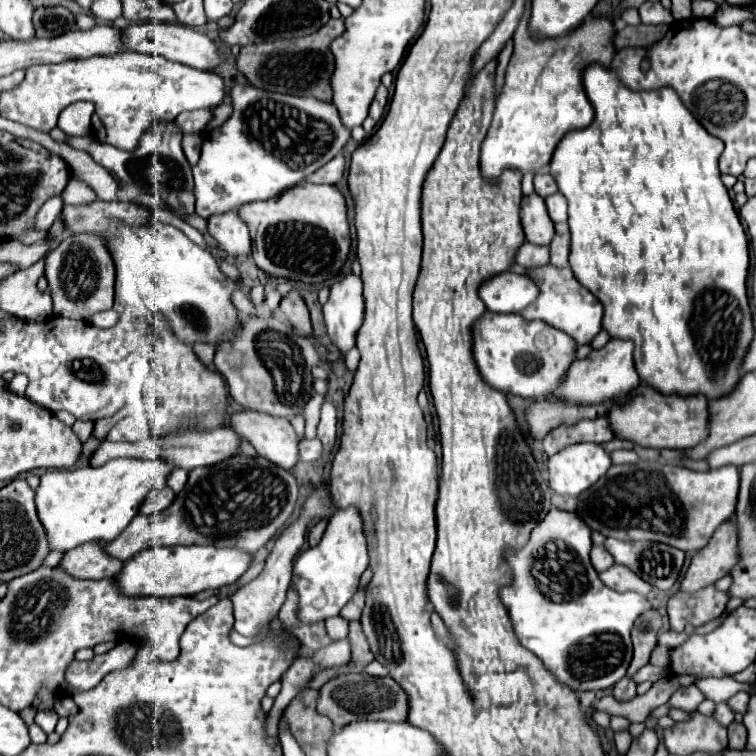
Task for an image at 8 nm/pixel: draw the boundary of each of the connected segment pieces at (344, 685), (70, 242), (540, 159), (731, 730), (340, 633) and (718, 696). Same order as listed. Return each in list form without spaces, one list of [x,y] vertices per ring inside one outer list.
[[[342,674],[332,678],[322,686],[318,698],[318,712],[328,716],[334,722],[334,728],[340,730],[356,720],[390,720],[390,722],[406,722],[408,718],[408,696],[404,690],[394,684],[390,676],[378,678],[370,674]]]
[[[80,234],[64,238],[46,254],[44,276],[54,300],[56,316],[88,320],[92,314],[110,310],[114,304],[114,262],[104,244],[104,236]]]
[[[530,8],[528,12],[524,12],[524,20],[520,20],[520,28],[516,28],[516,36],[514,36],[514,54],[510,58],[510,64],[506,68],[506,74],[504,74],[504,86],[496,98],[496,110],[494,110],[494,118],[492,118],[492,124],[486,132],[486,138],[482,142],[482,158],[480,158],[480,164],[482,164],[482,174],[486,178],[496,178],[502,174],[502,170],[520,170],[522,174],[526,172],[540,172],[546,168],[546,164],[550,164],[550,158],[558,146],[558,142],[572,130],[580,130],[580,128],[586,128],[592,120],[594,120],[594,108],[586,96],[586,90],[584,90],[584,84],[582,84],[582,72],[586,66],[590,64],[602,64],[604,68],[610,66],[612,62],[612,56],[616,52],[614,48],[614,36],[616,36],[616,24],[612,18],[592,18],[592,20],[586,20],[584,24],[580,24],[580,28],[576,32],[568,32],[568,36],[560,36],[560,40],[532,40],[532,36],[528,36],[528,16],[530,16]]]
[[[732,722],[730,726],[728,726],[728,740],[730,740],[730,744],[728,744],[728,748],[732,748],[732,750],[742,750],[744,746],[746,746],[746,726],[742,724],[742,722]]]
[[[334,616],[332,620],[326,620],[326,632],[332,640],[342,640],[348,636],[348,622],[342,616]]]
[[[732,677],[702,678],[695,685],[703,692],[707,699],[714,701],[716,704],[727,701],[739,691],[745,691],[751,695],[751,686],[749,684],[737,682]]]

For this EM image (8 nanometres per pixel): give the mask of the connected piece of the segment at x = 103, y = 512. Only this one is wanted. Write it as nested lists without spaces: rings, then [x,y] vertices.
[[[116,458],[100,468],[76,468],[76,470],[52,470],[40,478],[40,486],[36,488],[36,510],[40,522],[44,524],[50,550],[68,552],[86,542],[100,542],[100,540],[114,540],[138,514],[142,500],[146,498],[150,488],[166,486],[166,478],[172,468],[166,462],[158,460],[134,460],[134,458]]]

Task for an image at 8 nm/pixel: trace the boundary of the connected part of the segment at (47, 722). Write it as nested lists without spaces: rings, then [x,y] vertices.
[[[40,710],[40,712],[36,714],[36,724],[38,724],[47,735],[50,734],[50,732],[54,732],[56,722],[58,722],[58,714],[56,714],[54,710]]]

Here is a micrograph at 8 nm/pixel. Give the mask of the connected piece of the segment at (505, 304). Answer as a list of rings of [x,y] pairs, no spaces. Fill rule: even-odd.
[[[502,272],[484,280],[478,288],[478,294],[486,310],[508,314],[522,312],[530,302],[534,302],[538,288],[528,276]]]

